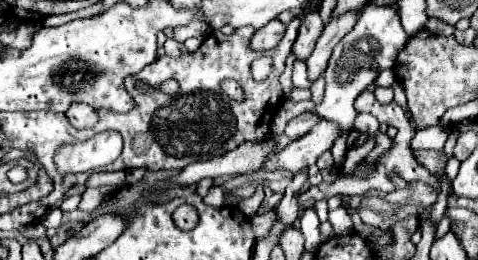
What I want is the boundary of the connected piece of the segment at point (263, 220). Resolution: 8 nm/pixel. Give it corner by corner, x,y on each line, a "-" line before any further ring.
264,212
264,214
256,214
256,216
252,216
252,224
254,224
254,232
256,232
256,236
260,236
260,232
262,232
262,234
264,234
264,232
270,232
268,228
272,228
274,220
276,220
274,212

